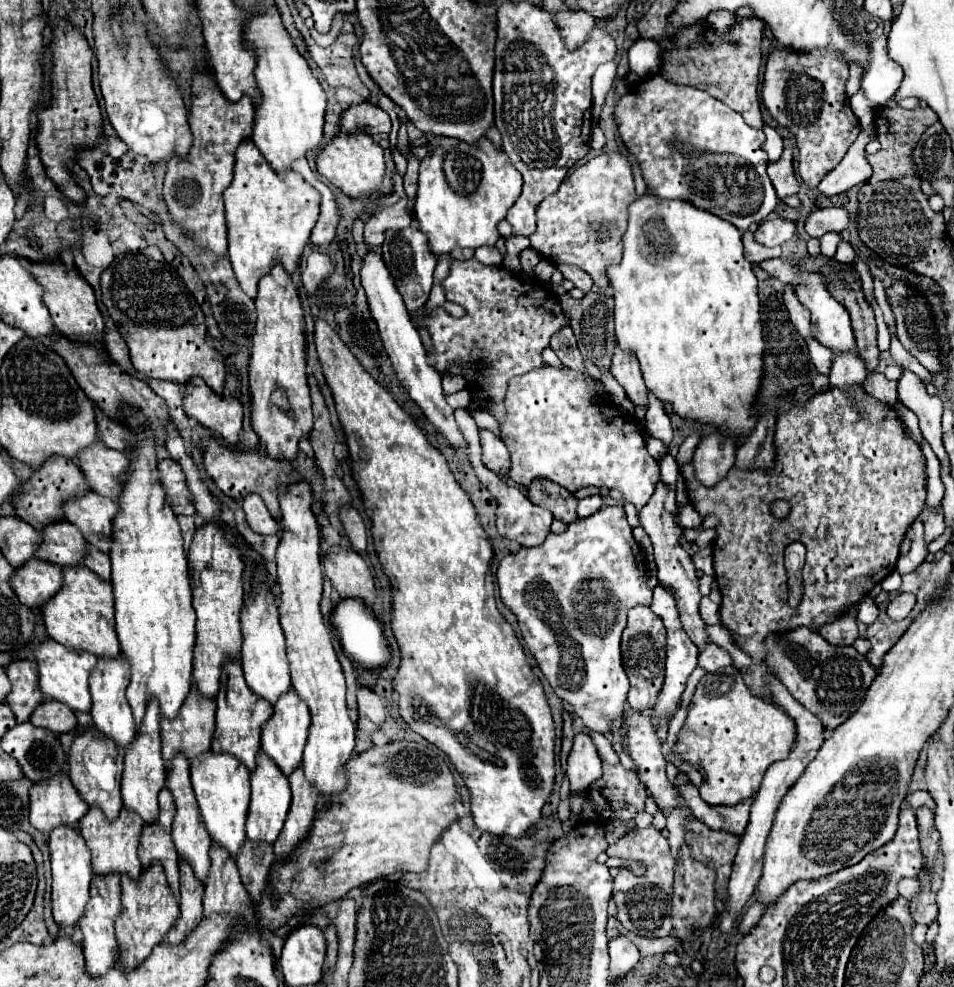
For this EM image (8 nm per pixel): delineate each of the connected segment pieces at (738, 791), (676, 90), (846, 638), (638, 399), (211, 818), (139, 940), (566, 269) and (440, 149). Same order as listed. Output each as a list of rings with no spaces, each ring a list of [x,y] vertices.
[[[725,666],[699,680],[675,744],[685,744],[691,764],[699,766],[703,774],[703,784],[699,788],[701,798],[715,806],[725,804],[725,800],[737,804],[739,800],[751,798],[767,768],[787,758],[793,742],[793,718],[779,706],[753,696],[743,684],[741,672],[737,672],[735,666]]]
[[[661,74],[645,78],[637,86],[633,84],[629,88],[631,90],[623,94],[615,104],[613,118],[621,140],[639,162],[641,176],[649,192],[661,200],[681,198],[693,202],[693,206],[723,218],[725,222],[737,226],[741,232],[745,232],[753,222],[763,222],[765,216],[775,210],[779,198],[765,172],[769,158],[763,150],[763,130],[745,124],[741,114],[725,106],[721,100],[709,96],[707,92],[691,86],[677,86],[675,82],[661,78]]]
[[[841,616],[833,624],[827,624],[819,630],[819,634],[833,646],[853,646],[853,642],[859,638],[857,632],[857,620],[851,616]]]
[[[617,348],[615,356],[613,356],[613,364],[611,364],[611,374],[625,388],[627,398],[635,406],[647,408],[647,404],[649,404],[647,402],[647,388],[645,388],[641,368],[637,366],[635,358],[631,358],[629,354],[625,354],[623,350]]]
[[[205,754],[205,758],[197,758],[191,762],[191,782],[193,790],[207,826],[211,840],[219,842],[229,850],[235,858],[243,840],[245,840],[245,818],[249,806],[249,770],[237,762],[231,754]]]
[[[157,862],[149,866],[149,870],[141,872],[141,882],[129,882],[129,878],[121,878],[121,914],[115,922],[115,934],[119,942],[119,954],[123,968],[135,968],[143,962],[151,950],[167,938],[167,932],[175,926],[179,916],[179,902],[169,890],[165,872]]]
[[[557,266],[557,268],[561,270],[563,278],[571,280],[571,282],[573,282],[577,288],[581,288],[583,292],[589,292],[589,290],[591,290],[593,280],[591,280],[591,276],[589,276],[585,270],[575,268],[575,266]]]
[[[427,136],[427,156],[421,160],[419,168],[419,188],[415,196],[415,216],[419,228],[427,234],[429,246],[435,256],[449,254],[455,248],[479,248],[483,244],[493,246],[499,238],[497,222],[501,222],[507,210],[517,202],[523,186],[521,174],[509,162],[509,156],[503,150],[497,150],[491,140],[481,138],[477,146],[459,142],[457,138]]]

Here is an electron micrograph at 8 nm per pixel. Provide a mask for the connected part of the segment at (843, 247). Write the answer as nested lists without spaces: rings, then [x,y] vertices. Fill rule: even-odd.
[[[841,242],[841,244],[839,244],[839,248],[837,248],[835,258],[837,258],[839,262],[843,262],[843,264],[851,264],[851,262],[855,260],[855,250],[851,248],[851,244],[849,244],[849,242]]]

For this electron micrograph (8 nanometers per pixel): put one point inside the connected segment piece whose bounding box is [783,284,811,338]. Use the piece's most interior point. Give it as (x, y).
(799, 315)

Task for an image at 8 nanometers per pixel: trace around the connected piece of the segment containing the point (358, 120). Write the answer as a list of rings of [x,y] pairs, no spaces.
[[[363,102],[355,104],[351,110],[347,110],[341,118],[341,128],[345,132],[351,132],[355,128],[365,128],[371,134],[389,134],[391,132],[391,120],[385,110],[381,110],[375,104]]]

